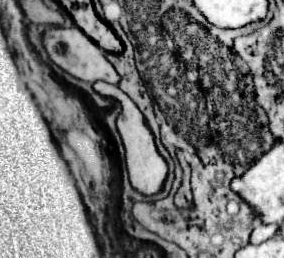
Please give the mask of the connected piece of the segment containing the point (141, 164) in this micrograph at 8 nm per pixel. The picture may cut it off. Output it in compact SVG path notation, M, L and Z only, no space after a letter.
M97 81L93 83L95 91L109 97L109 99L115 99L119 105L121 105L121 115L117 117L117 129L121 133L121 139L123 139L123 145L125 145L125 157L127 157L127 171L129 171L129 179L131 179L131 185L141 193L141 195L147 195L147 197L153 197L157 195L163 185L165 185L165 179L167 179L167 161L161 157L161 153L157 151L157 145L155 145L155 135L151 133L143 113L139 111L139 107L129 99L127 101L127 95L117 87L117 85L109 85L105 81Z

